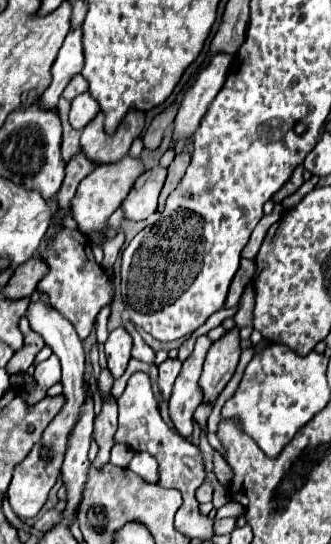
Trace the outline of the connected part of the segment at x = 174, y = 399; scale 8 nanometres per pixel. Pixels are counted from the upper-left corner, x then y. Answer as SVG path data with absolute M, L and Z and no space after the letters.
M202 334L196 338L196 346L192 356L184 362L180 376L176 378L172 396L170 396L170 420L176 432L182 438L192 436L192 414L202 402L202 390L198 386L198 378L202 374L202 364L212 340Z

